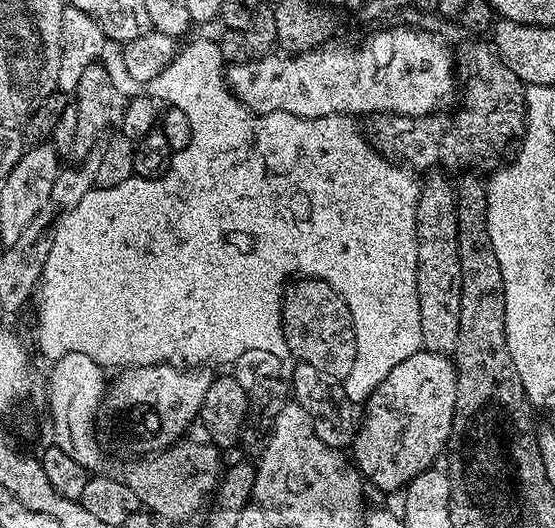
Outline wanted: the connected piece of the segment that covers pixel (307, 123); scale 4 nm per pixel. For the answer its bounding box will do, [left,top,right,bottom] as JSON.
[35,37,422,402]

